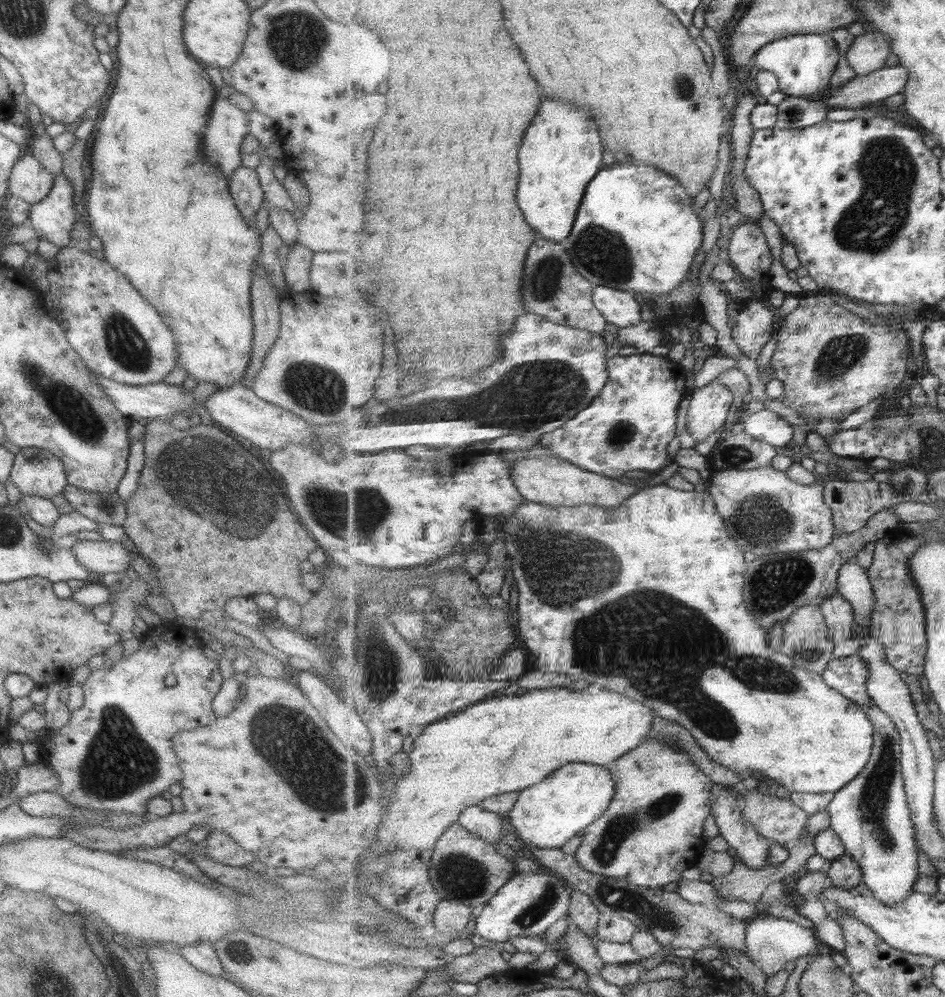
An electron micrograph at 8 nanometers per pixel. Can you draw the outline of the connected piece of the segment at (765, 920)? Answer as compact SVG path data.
M758 916L748 920L747 944L750 948L749 956L753 962L770 976L776 976L786 968L786 964L797 962L804 956L817 955L825 949L824 943L819 936L816 938L815 929L800 926L792 920L778 917Z

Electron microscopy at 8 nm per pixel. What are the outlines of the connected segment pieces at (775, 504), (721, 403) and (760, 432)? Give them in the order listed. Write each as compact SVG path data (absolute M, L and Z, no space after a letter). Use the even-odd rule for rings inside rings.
M774 465L756 468L756 470L718 470L707 476L705 488L712 493L718 513L726 517L730 535L738 539L740 547L746 552L754 552L756 556L776 552L794 552L804 550L822 550L830 546L836 536L834 509L826 503L826 487L824 483L803 485L789 476L788 472L778 470Z
M714 380L709 385L695 389L695 393L691 398L690 409L687 415L688 430L695 438L696 442L702 442L710 436L714 436L716 432L721 432L726 426L730 412L734 408L735 394L724 381Z
M743 408L740 410L739 421L744 424L749 435L770 442L774 446L788 446L796 434L792 423L767 408L750 415L745 415Z

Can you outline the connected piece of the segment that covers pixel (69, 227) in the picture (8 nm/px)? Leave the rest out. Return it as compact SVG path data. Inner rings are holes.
M62 172L55 176L54 186L48 197L31 206L29 225L38 233L38 238L49 241L56 246L71 245L71 233L77 220L77 211L74 207L74 187Z

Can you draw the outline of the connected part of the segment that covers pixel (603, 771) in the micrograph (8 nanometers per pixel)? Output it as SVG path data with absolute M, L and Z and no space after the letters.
M585 762L567 764L540 784L522 791L518 805L510 814L513 819L510 828L526 846L564 848L609 812L616 792L618 781L609 766Z

